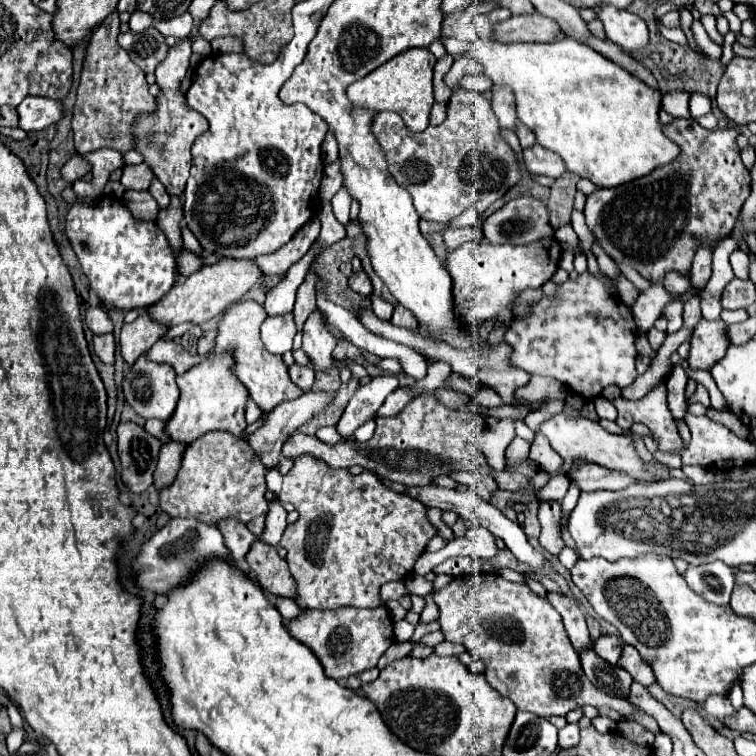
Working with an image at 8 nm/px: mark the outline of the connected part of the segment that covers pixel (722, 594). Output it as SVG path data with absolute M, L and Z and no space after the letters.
M721 561L705 563L705 565L689 565L683 573L687 585L697 591L703 599L709 599L717 605L727 605L733 591L733 569Z

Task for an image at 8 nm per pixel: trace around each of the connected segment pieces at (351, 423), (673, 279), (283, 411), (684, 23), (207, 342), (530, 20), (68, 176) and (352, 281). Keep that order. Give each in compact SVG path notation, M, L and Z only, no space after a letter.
M379 375L379 377L373 377L367 385L361 385L337 423L337 433L341 435L341 441L353 439L353 433L357 427L361 427L369 419L375 419L377 409L385 403L387 395L397 387L399 387L399 381L393 375L391 377Z
M667 275L663 287L665 287L667 291L675 293L675 295L681 295L681 293L685 293L687 289L691 289L687 275Z
M309 389L305 391L301 397L293 399L293 401L285 401L281 405L277 405L273 411L267 413L267 419L265 419L265 425L255 431L249 439L249 445L253 449L257 449L257 455L263 457L263 463L267 465L267 469L271 467L277 467L279 465L279 459L281 459L281 445L285 443L285 439L301 425L309 423L313 417L321 415L329 405L331 401L335 399L335 393L329 393L329 391L315 391L315 389Z
M683 9L683 11L681 11L681 29L683 29L683 33L687 35L687 41L691 43L691 47L693 47L695 51L701 51L701 49L697 47L697 43L693 41L693 33L691 33L691 21L693 21L691 13L689 13L687 9Z
M213 331L203 333L203 337L199 339L199 347L197 347L199 355L209 355L213 351L213 341L215 341L215 333Z
M533 11L527 15L513 15L507 21L497 23L491 29L491 35L501 41L539 41L549 43L555 41L559 35L563 35L559 23L555 23L549 17L543 17L541 13Z
M73 155L73 157L65 163L65 167L61 169L61 175L63 175L63 179L65 179L67 183L75 183L75 181L83 179L85 173L89 173L89 171L91 171L89 163L87 163L85 159L81 159L79 155Z
M353 257L353 275L349 277L349 287L361 295L371 295L371 281L367 277L367 273L363 271L361 267L361 259L359 257Z

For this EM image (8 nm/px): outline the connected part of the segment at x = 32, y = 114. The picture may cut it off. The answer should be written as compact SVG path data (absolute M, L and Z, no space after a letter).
M25 97L17 107L19 113L19 127L25 131L39 131L45 129L65 115L65 107L61 101L45 99L45 97Z

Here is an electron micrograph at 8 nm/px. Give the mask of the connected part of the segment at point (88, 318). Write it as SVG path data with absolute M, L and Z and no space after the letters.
M89 307L85 313L85 325L95 333L95 335L105 335L113 333L113 323L109 315L101 307Z

